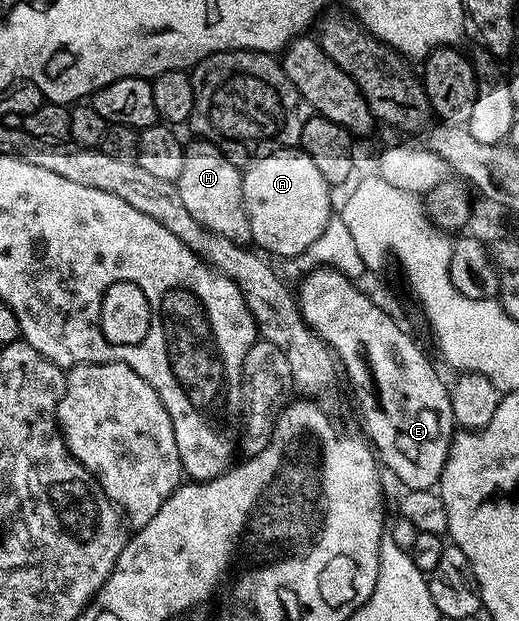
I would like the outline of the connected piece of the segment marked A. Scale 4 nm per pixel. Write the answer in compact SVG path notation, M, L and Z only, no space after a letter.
M299 149L275 151L249 163L242 175L242 193L244 208L250 217L252 243L269 256L291 257L302 254L321 236L329 219L334 215L334 203L332 207L332 199L328 196L328 191L330 184L324 180L322 173L318 173L314 161L310 161L307 153Z

